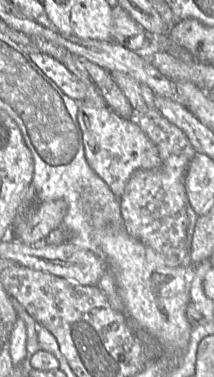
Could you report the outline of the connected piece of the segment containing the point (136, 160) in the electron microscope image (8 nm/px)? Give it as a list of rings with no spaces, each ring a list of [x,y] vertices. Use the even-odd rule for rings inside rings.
[[[79,104],[77,120],[82,132],[85,157],[92,170],[121,198],[132,173],[138,169],[154,169],[161,165],[156,145],[135,119],[124,119],[109,107],[97,108]]]

